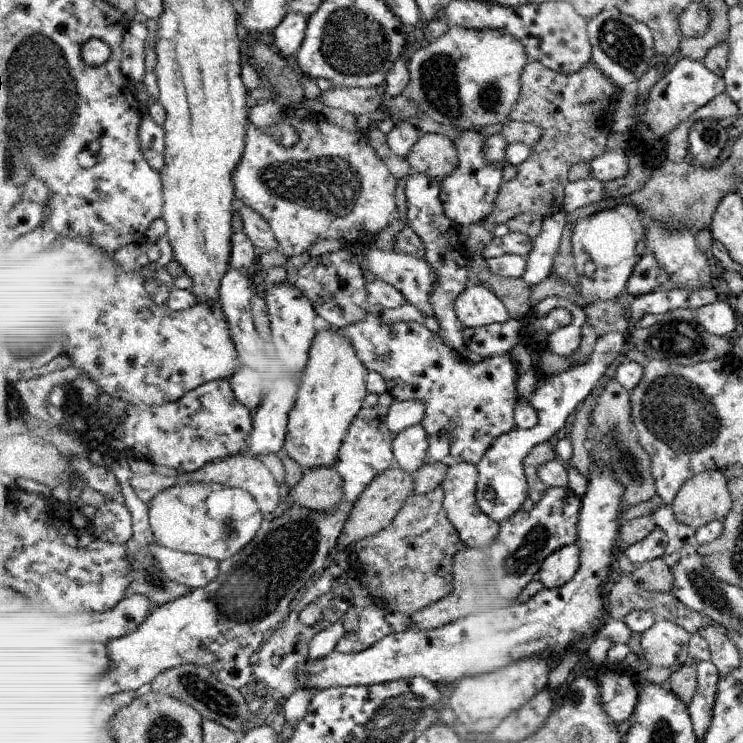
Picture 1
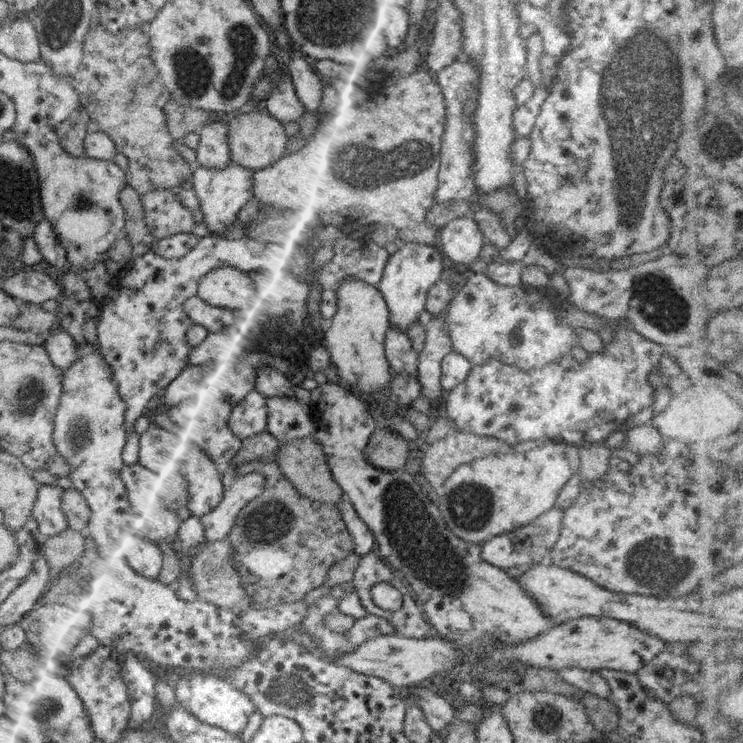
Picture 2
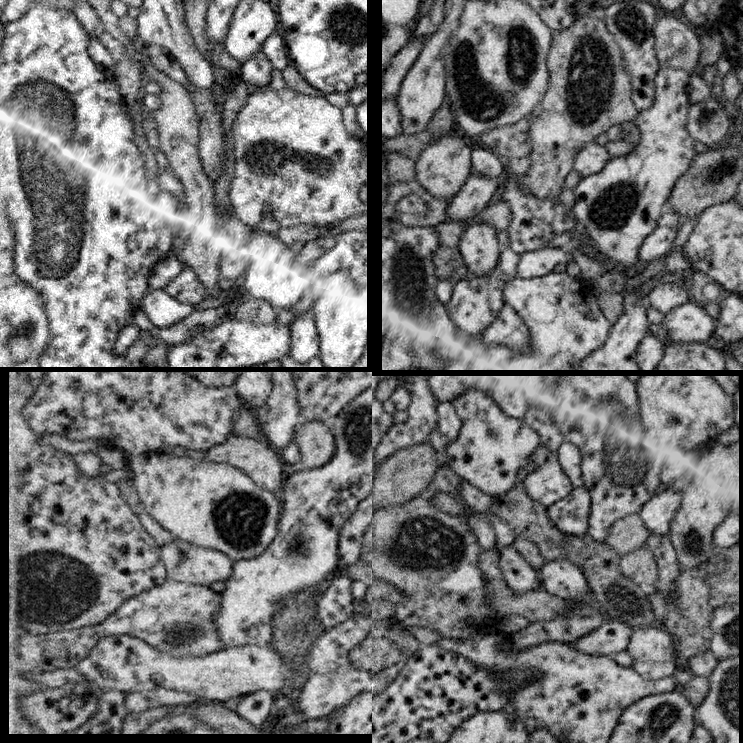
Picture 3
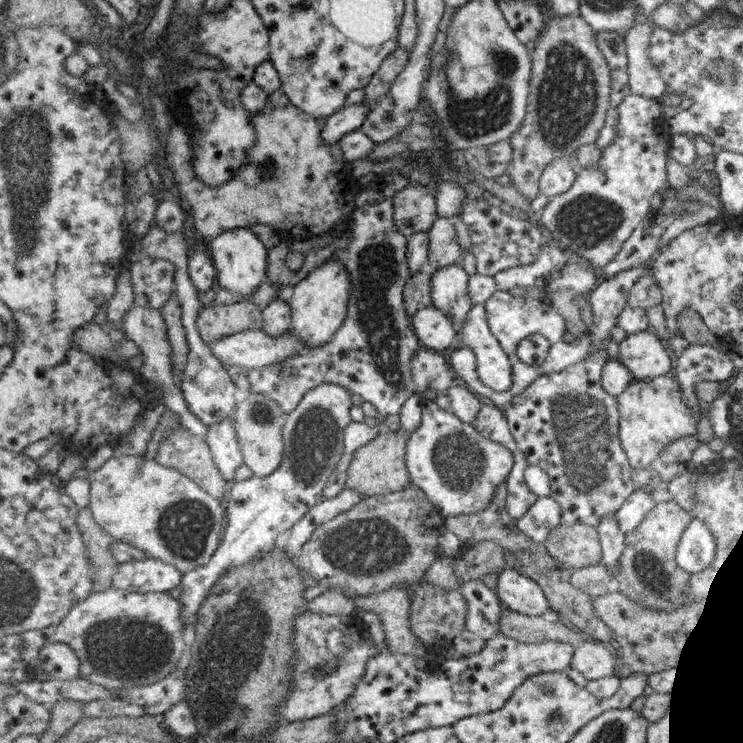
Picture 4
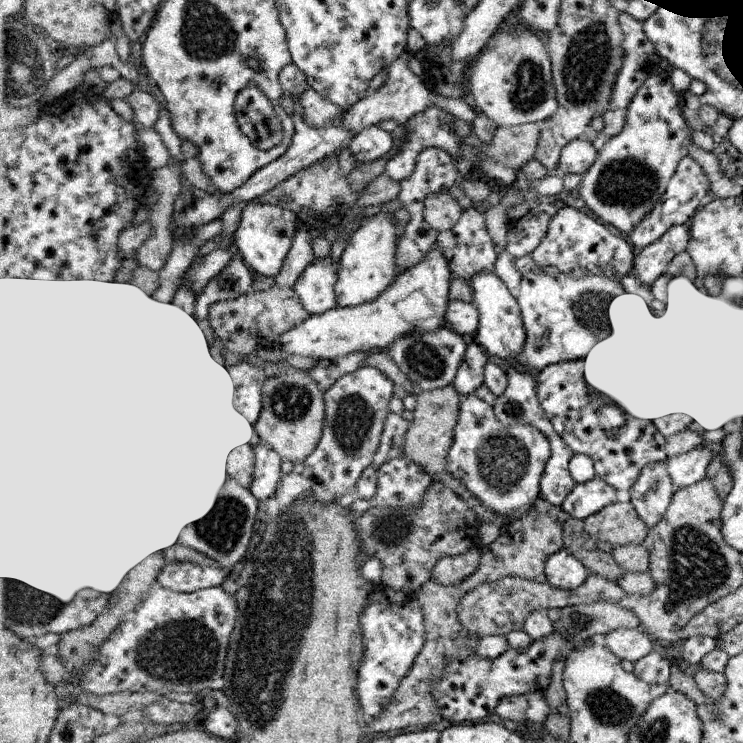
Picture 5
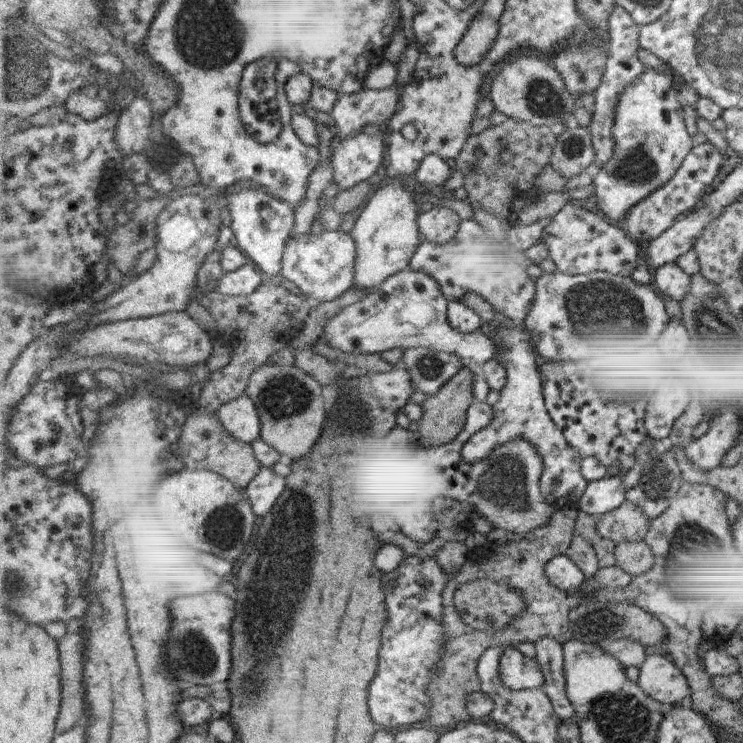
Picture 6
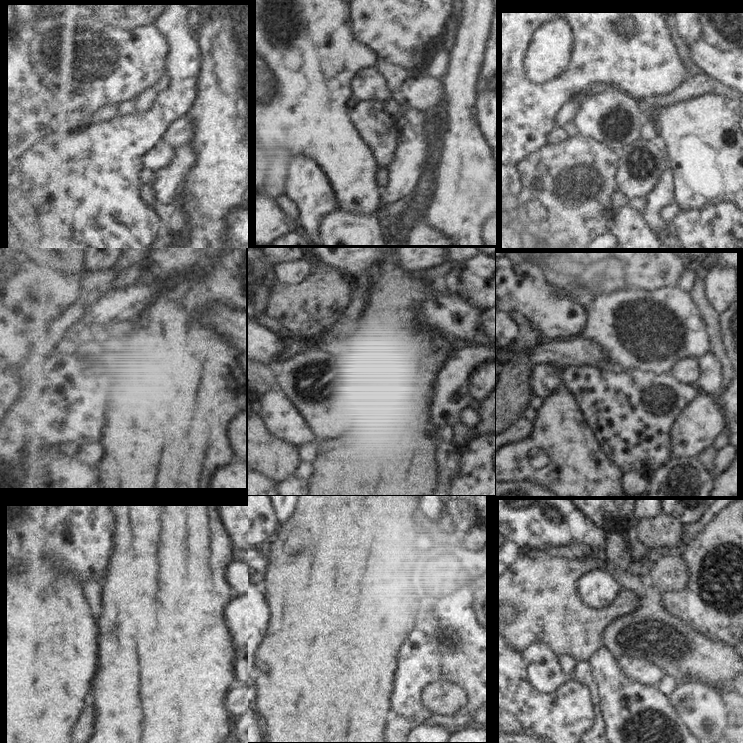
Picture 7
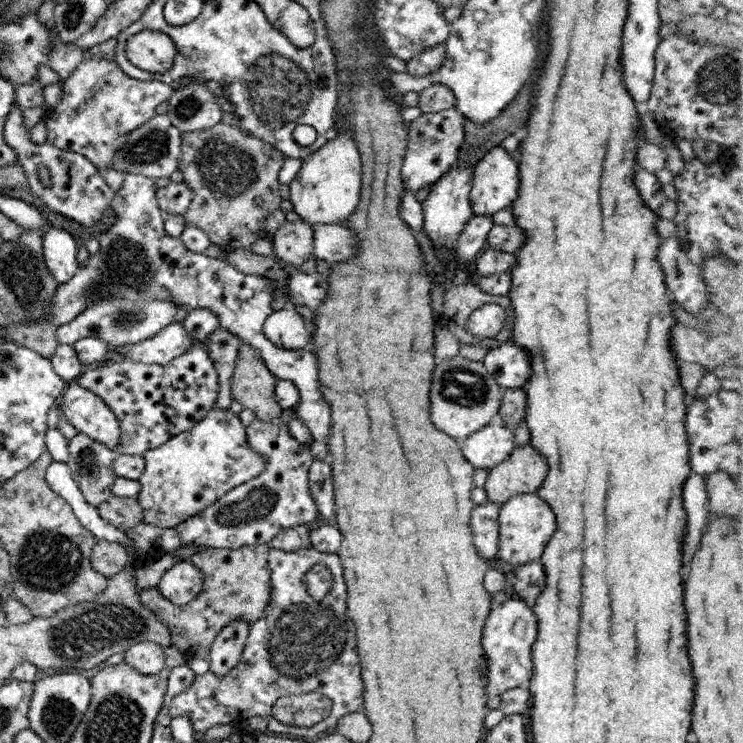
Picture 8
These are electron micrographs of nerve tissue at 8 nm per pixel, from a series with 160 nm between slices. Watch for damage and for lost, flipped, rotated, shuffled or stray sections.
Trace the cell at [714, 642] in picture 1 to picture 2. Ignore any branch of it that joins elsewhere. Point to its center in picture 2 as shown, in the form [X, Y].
[24, 598]

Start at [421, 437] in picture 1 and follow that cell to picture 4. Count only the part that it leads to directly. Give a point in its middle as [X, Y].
[371, 356]

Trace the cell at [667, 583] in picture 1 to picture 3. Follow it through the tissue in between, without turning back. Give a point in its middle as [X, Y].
[640, 567]

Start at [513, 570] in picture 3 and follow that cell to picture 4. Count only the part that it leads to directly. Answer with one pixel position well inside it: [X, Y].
[484, 611]

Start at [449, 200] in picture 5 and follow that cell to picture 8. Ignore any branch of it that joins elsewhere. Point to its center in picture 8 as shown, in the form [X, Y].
[293, 242]

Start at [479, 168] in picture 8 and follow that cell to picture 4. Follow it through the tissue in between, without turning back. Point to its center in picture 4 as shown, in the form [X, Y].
[241, 260]

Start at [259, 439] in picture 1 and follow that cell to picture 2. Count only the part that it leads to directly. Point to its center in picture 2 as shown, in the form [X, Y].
[400, 356]

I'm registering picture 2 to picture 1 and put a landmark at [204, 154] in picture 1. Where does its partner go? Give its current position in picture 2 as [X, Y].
[483, 133]

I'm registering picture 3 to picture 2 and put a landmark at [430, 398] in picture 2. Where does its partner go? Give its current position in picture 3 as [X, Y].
[280, 411]

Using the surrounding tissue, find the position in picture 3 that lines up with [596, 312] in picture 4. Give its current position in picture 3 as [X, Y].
[631, 285]

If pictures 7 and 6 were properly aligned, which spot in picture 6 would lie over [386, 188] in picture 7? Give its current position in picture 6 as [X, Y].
[325, 197]

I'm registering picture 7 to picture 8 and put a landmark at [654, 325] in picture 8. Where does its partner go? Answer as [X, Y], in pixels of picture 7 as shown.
[132, 297]

